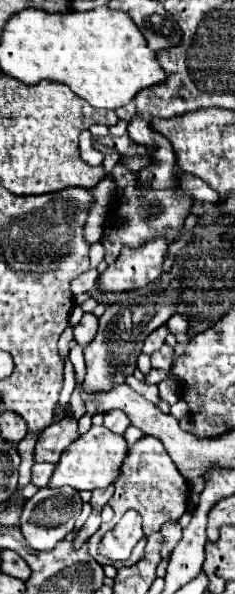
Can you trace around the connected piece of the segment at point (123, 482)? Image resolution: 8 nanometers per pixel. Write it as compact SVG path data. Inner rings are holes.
M142 436L142 438L128 450L128 456L126 456L126 460L124 460L124 464L122 464L120 476L116 478L114 486L116 486L114 496L112 496L110 502L108 502L108 504L112 506L112 510L114 510L114 518L112 518L108 524L102 524L100 530L90 538L88 552L90 552L90 556L92 556L98 564L102 564L102 566L114 564L116 568L120 568L120 566L132 566L132 564L136 564L136 562L142 558L142 548L146 546L148 534L158 532L164 522L176 522L176 520L186 512L190 488L188 488L186 478L180 474L180 470L178 470L176 464L172 462L172 458L166 454L162 442L160 442L158 438L154 438L154 436ZM128 510L136 510L136 512L142 516L142 520L144 520L144 538L134 546L134 552L132 552L132 556L130 556L128 560L124 560L124 562L114 562L114 560L104 558L104 556L98 554L98 544L100 544L100 540L102 540L102 536L104 536L108 530L112 530L112 528L116 526L116 522L122 518L122 514L128 512Z

